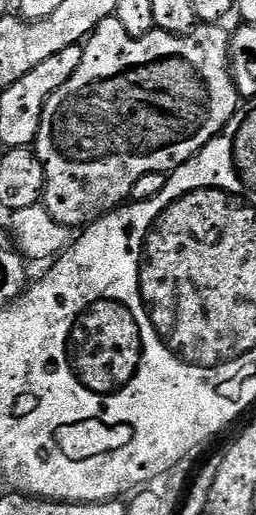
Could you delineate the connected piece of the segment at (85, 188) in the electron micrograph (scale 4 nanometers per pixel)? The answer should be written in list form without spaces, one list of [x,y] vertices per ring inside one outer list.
[[[116,17],[98,18],[97,26],[93,28],[88,39],[84,40],[83,46],[80,48],[80,51],[82,50],[81,60],[78,61],[77,68],[72,68],[69,71],[68,81],[59,85],[59,89],[55,89],[55,93],[51,93],[51,97],[43,109],[43,121],[39,125],[37,134],[35,150],[45,174],[43,205],[51,213],[51,217],[55,217],[55,221],[59,221],[71,229],[88,227],[95,220],[101,219],[110,211],[116,211],[118,207],[122,206],[129,199],[131,189],[135,185],[135,181],[139,181],[139,177],[143,177],[147,173],[155,173],[160,176],[162,173],[173,172],[179,165],[183,165],[188,159],[198,155],[225,128],[227,121],[231,121],[231,117],[238,109],[239,96],[229,72],[230,32],[224,31],[223,28],[224,26],[221,25],[198,25],[187,35],[173,35],[169,31],[156,29],[149,29],[146,35],[132,35],[129,32],[132,30]]]

